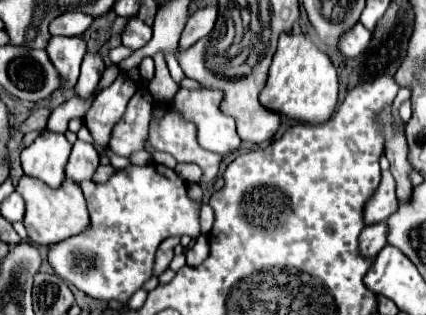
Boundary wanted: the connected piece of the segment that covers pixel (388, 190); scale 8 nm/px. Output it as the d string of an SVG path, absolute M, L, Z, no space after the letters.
M383 171L381 185L375 191L375 195L371 197L371 203L365 205L363 219L367 225L387 221L391 217L391 213L395 213L397 209L399 209L399 201L395 197L395 179L389 171Z

